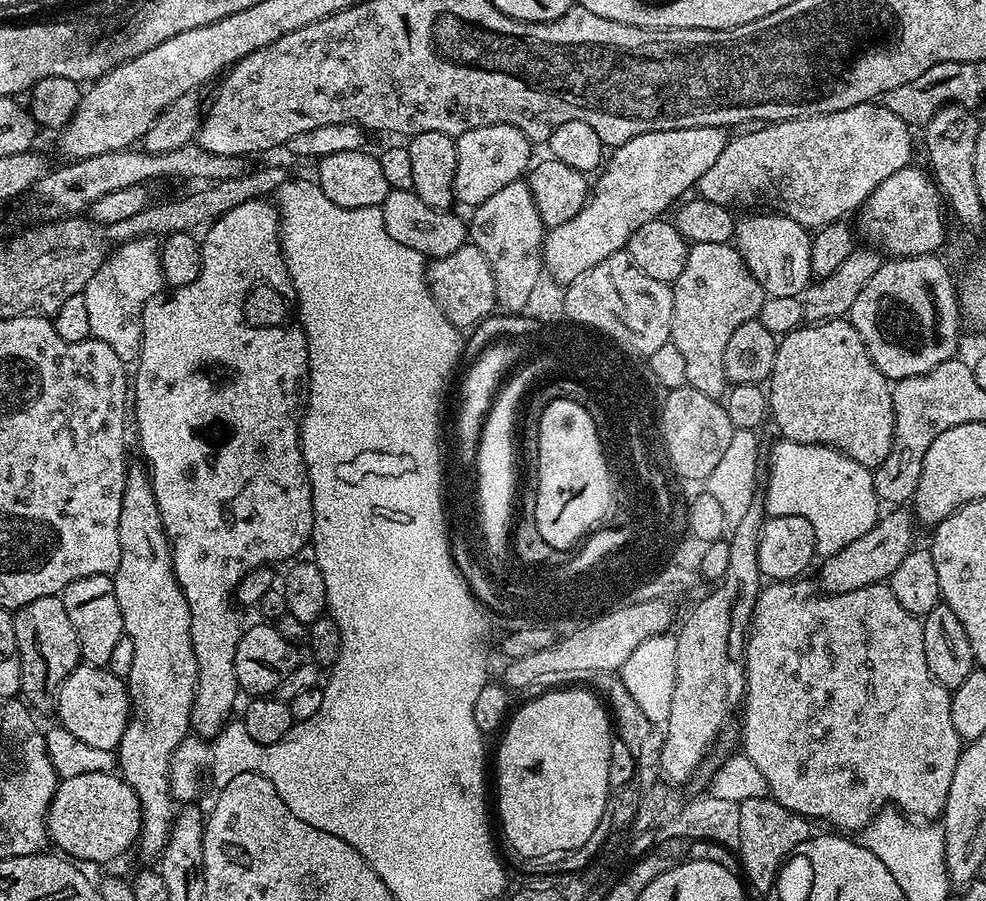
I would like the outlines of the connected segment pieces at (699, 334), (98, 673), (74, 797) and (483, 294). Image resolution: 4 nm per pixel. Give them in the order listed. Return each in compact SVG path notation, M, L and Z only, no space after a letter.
M731 243L692 244L686 266L671 286L674 318L670 343L678 346L686 361L687 387L702 390L707 396L723 397L730 387L724 365L726 342L742 322L759 317L766 294Z
M81 662L62 682L60 693L56 695L54 712L60 715L59 727L70 730L78 742L98 746L98 750L107 752L119 749L130 715L128 685L107 668L95 668L93 664Z
M112 772L74 774L74 778L60 780L48 807L48 835L65 857L76 862L89 860L104 864L116 860L128 847L140 839L142 810L138 794L124 777Z
M466 242L458 250L454 250L454 254L433 259L427 265L426 279L433 298L440 303L440 309L455 328L475 329L481 322L487 321L492 308L497 307L492 267L486 254L482 254L482 250L478 250L478 246L471 242Z

